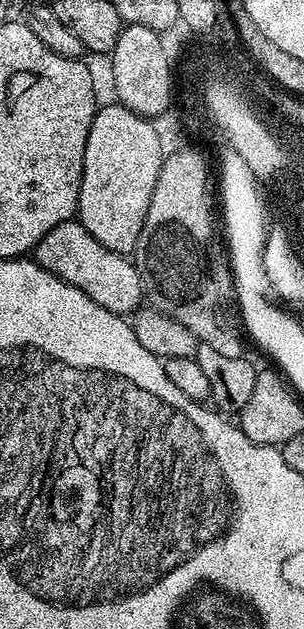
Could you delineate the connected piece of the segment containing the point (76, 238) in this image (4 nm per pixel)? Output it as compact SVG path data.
M72 218L56 225L35 245L32 258L48 273L57 279L63 279L68 285L80 289L80 293L88 293L96 305L104 305L112 313L126 317L138 310L144 299L140 273L127 256L116 253L112 249L104 249L88 229L77 219Z

